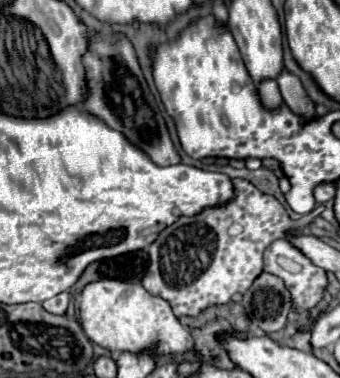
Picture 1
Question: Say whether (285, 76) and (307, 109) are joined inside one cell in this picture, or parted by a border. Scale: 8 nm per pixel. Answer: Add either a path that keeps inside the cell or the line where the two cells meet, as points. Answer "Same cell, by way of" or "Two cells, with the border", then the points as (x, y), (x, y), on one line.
Same cell, by way of (294, 94)

